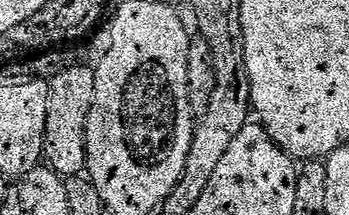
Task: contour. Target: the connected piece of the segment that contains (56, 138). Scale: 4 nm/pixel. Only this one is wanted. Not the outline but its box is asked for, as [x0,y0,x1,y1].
[44,64,96,179]

